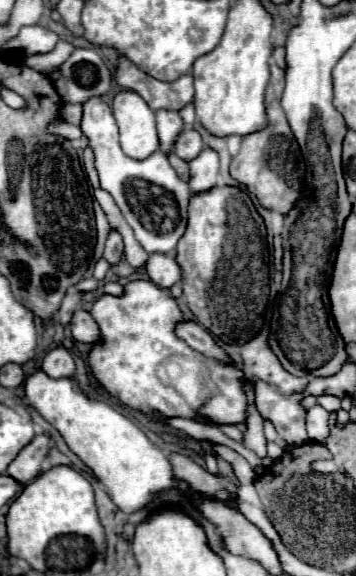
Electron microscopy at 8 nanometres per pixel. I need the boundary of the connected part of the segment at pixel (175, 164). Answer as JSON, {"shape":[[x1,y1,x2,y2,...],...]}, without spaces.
{"shape":[[173,153,173,155,169,155,169,161,171,161,171,167,177,171,179,179,187,181,187,179,189,179,189,165,187,165,185,161,181,161,181,159,177,159,177,155,175,155,175,153]]}

